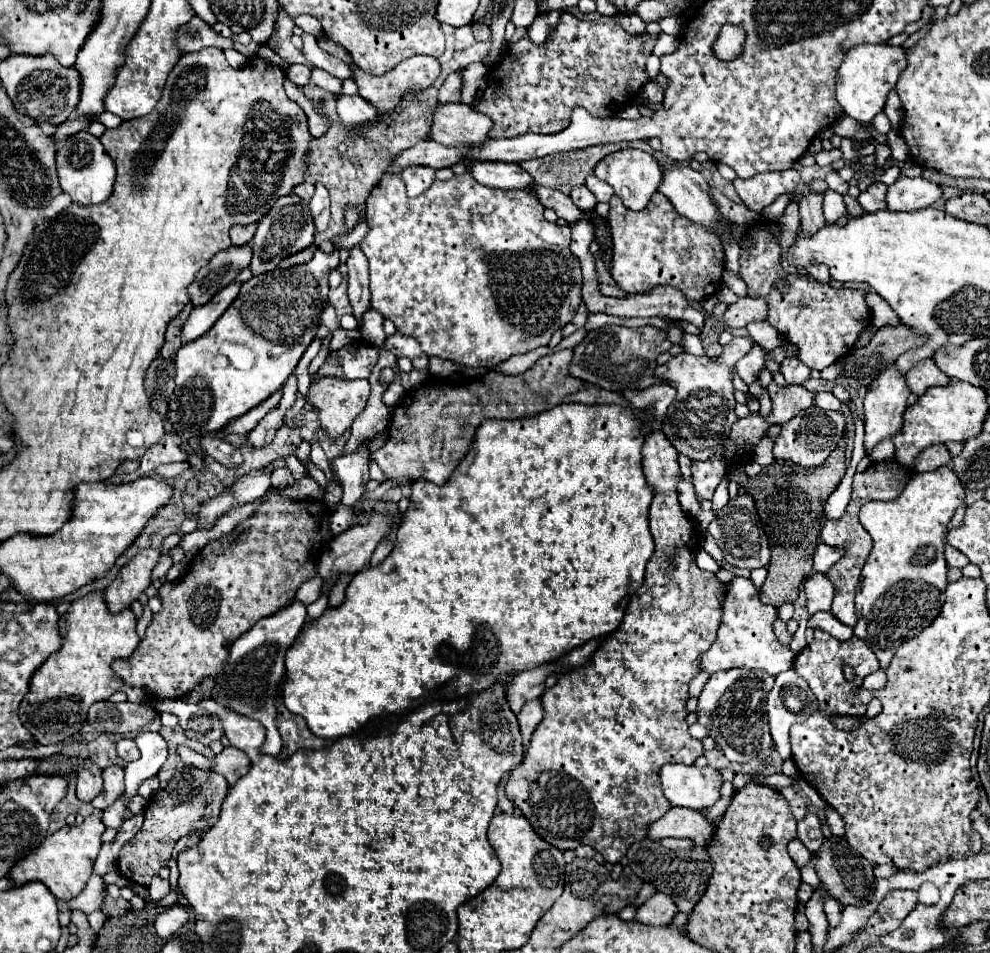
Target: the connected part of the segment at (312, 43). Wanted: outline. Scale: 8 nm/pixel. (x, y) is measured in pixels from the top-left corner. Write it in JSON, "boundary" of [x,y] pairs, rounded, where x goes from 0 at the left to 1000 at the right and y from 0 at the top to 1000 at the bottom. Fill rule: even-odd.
{"boundary":[[[306,35],[304,41],[306,41],[306,60],[308,60],[308,64],[310,64],[314,70],[322,70],[322,72],[334,77],[334,79],[340,81],[340,83],[357,81],[353,68],[348,68],[346,64],[334,60],[330,54],[326,54],[326,51],[322,49],[320,41],[318,41],[314,35]]]}

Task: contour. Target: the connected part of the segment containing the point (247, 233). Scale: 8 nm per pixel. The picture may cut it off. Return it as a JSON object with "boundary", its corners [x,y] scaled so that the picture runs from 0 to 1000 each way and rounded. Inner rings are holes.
{"boundary":[[[254,234],[254,236],[235,236],[233,240],[233,253],[235,257],[247,257],[256,251],[256,244],[260,240],[260,234]]]}

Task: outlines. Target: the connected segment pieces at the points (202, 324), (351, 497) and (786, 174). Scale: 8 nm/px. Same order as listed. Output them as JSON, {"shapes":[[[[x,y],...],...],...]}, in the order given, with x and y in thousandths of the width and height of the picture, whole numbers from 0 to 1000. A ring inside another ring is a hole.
{"shapes":[[[[235,297],[229,299],[227,303],[223,303],[223,307],[219,307],[219,312],[215,312],[215,316],[211,316],[209,320],[201,320],[193,324],[193,331],[189,333],[187,341],[183,343],[183,356],[185,360],[191,360],[199,354],[203,354],[207,347],[211,347],[215,343],[215,339],[227,328],[227,324],[235,318],[235,314],[241,307],[243,297]]],[[[361,471],[355,477],[338,480],[332,484],[332,490],[338,498],[338,503],[346,509],[346,524],[344,528],[351,532],[357,532],[363,522],[367,519],[369,507],[373,505],[373,473]]],[[[797,177],[797,179],[775,179],[775,182],[765,182],[759,188],[742,188],[740,194],[751,209],[751,213],[769,224],[771,217],[779,215],[787,205],[801,203],[805,192],[807,192],[807,179]]]]}

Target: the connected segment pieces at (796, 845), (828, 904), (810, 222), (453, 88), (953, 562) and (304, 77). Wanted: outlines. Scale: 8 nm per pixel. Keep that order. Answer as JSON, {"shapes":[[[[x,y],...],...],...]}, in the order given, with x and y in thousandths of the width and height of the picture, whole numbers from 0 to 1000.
{"shapes":[[[[805,878],[797,882],[797,897],[799,897],[799,901],[801,901],[807,910],[811,910],[813,906],[817,906],[817,899],[819,899],[817,891],[815,891]]],[[[835,935],[831,937],[831,954],[833,954],[833,960],[835,960],[835,964],[837,964],[837,971],[841,973],[841,971],[845,971],[847,969],[847,958],[849,958],[849,950],[847,950],[847,945],[843,945]]],[[[817,203],[807,211],[809,240],[813,240],[815,244],[819,244],[821,240],[827,240],[833,234],[829,215],[831,215],[831,205],[823,205],[823,203]]],[[[464,72],[460,77],[456,77],[447,91],[443,93],[443,106],[445,108],[462,108],[466,106],[466,93],[468,93],[468,75],[470,72]]],[[[955,572],[955,587],[959,595],[967,595],[967,597],[973,597],[979,591],[979,587],[971,578],[963,576],[961,572]]],[[[294,68],[292,75],[290,75],[290,81],[300,89],[310,89],[312,87],[312,81],[314,81],[314,70],[312,68]]]]}

